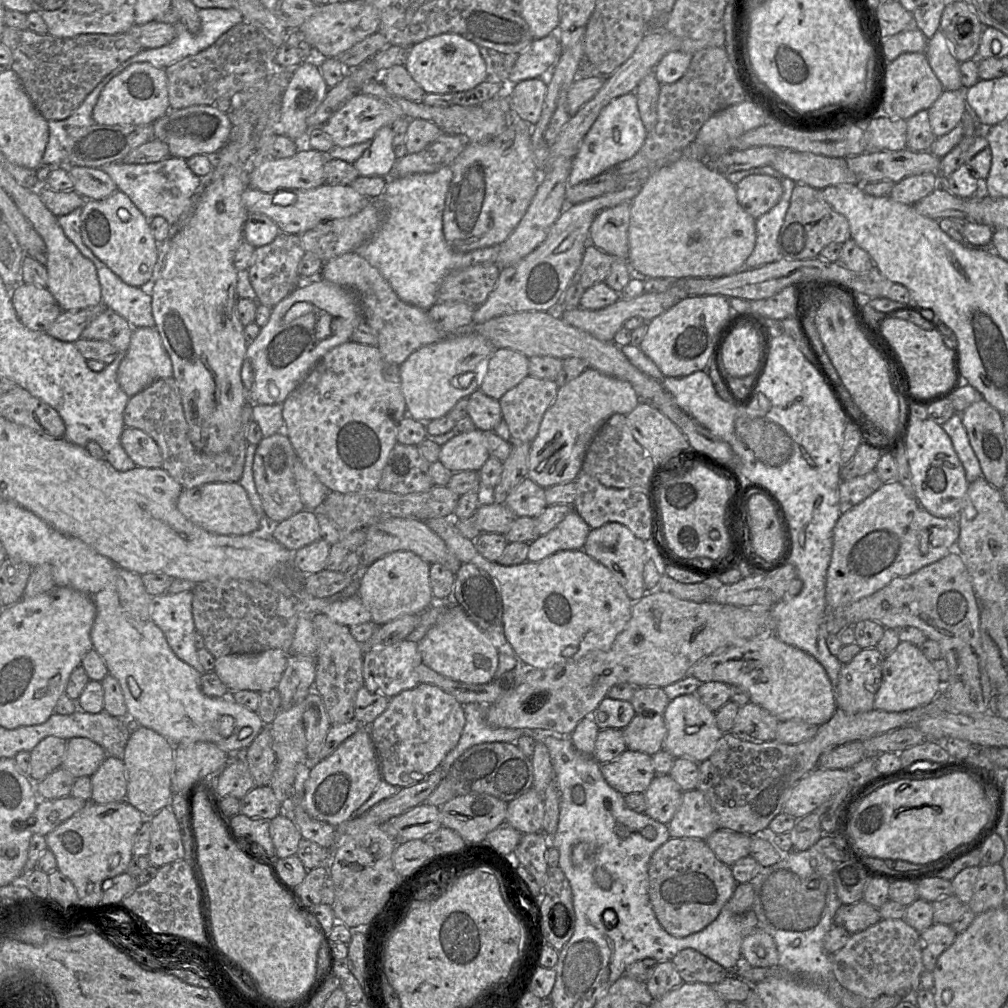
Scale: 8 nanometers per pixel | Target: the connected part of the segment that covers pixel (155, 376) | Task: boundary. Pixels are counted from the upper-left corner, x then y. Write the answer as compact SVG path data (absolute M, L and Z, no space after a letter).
M134 328L117 370L121 389L132 397L154 381L172 376L172 362L157 329Z

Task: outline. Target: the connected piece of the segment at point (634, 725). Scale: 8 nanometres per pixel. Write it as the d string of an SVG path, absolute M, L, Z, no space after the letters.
M636 714L622 734L627 749L652 756L662 750L667 728L662 714Z

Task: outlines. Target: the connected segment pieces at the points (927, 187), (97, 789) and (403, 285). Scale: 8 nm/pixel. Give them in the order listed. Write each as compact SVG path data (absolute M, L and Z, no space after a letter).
M923 173L909 176L895 183L890 197L897 202L914 205L939 186L939 176L936 173Z
M106 757L91 778L91 800L96 804L125 801L127 793L127 772L124 761Z
M450 166L434 173L390 178L380 197L387 204L387 218L378 232L355 250L381 273L403 302L426 311L437 303L438 289L450 272L482 263L496 263L499 254L498 246L460 253L447 243L443 233L443 213L452 178L453 172Z

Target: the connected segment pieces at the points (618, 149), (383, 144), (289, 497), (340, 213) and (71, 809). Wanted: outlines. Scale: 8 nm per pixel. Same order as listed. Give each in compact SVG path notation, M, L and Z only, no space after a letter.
M635 92L615 98L612 104L606 107L608 108L605 109L596 125L592 125L580 145L579 151L582 152L578 161L572 164L568 179L568 184L571 186L595 178L632 158L644 144L647 131L640 117Z
M384 126L378 130L371 146L353 163L360 176L387 177L391 174L398 159L392 146L393 137L392 126Z
M285 430L263 437L257 444L253 477L268 523L282 522L305 509L294 478L293 466L296 458L297 454Z
M323 184L309 190L282 189L280 191L293 192L297 197L296 202L287 206L275 204L273 199L277 192L265 193L251 187L244 190L242 202L249 214L265 214L278 225L280 232L295 235L301 235L322 222L352 216L360 212L370 200L359 194L350 185Z
M72 796L39 800L33 816L26 822L32 834L45 836L85 807L88 801Z

